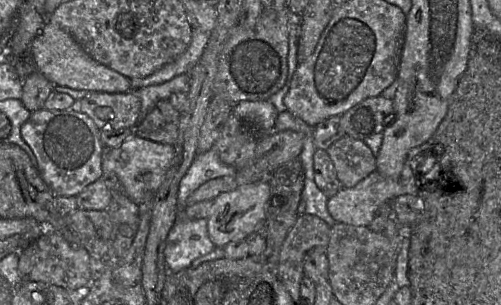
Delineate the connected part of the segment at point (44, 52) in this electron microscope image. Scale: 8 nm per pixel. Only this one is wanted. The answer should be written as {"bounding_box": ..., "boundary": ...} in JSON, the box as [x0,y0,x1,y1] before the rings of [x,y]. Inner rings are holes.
{"bounding_box":[32,21,131,93],"boundary":[[[47,21],[32,42],[38,71],[54,85],[99,93],[124,93],[131,90],[130,79],[91,58],[74,37]]]}

